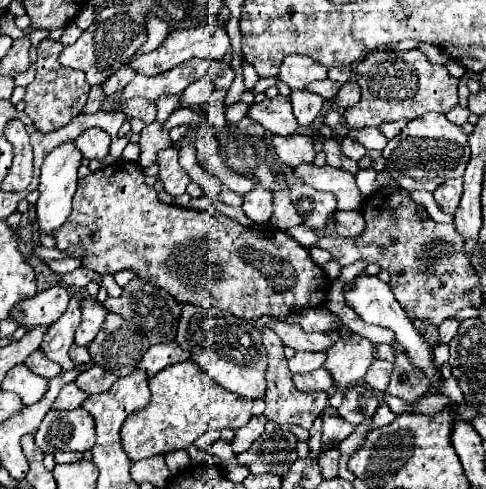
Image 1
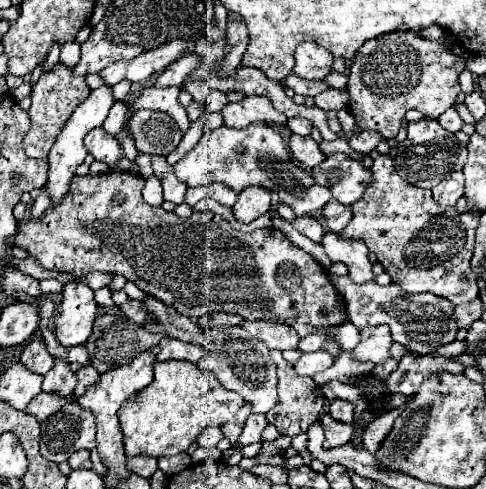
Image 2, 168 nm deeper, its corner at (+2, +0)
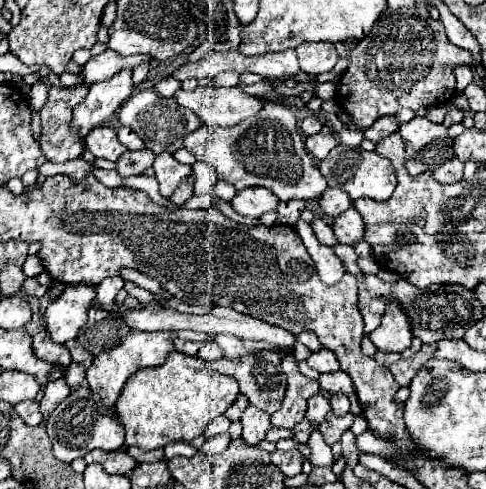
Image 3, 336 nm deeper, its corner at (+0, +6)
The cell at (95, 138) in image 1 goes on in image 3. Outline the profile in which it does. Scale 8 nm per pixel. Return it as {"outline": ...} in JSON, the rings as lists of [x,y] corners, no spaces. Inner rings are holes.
{"outline":[[[98,126],[90,130],[86,136],[86,146],[96,158],[104,158],[112,162],[116,162],[128,150],[124,144],[120,144],[116,130],[108,126]]]}

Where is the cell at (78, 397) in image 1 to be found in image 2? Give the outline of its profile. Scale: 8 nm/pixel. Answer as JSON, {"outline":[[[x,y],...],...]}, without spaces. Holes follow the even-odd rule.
{"outline":[[[40,392],[40,396],[36,396],[36,400],[32,400],[32,404],[28,404],[26,412],[34,414],[40,422],[46,420],[52,412],[58,412],[60,408],[64,408],[66,404],[74,402],[74,396],[60,396],[56,392]]]}

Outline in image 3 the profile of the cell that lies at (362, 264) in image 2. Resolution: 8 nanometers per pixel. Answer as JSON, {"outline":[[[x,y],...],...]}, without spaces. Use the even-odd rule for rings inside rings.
{"outline":[[[350,206],[344,214],[334,216],[332,228],[334,228],[334,234],[340,244],[354,246],[358,240],[362,240],[364,222],[362,222],[362,216],[358,214],[358,210],[354,206]]]}

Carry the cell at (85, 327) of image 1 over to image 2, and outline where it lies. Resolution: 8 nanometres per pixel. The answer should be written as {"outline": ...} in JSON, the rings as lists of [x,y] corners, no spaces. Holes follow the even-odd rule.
{"outline":[[[68,282],[62,292],[62,304],[54,318],[56,338],[62,346],[78,346],[92,334],[92,324],[98,312],[94,292],[80,284]]]}

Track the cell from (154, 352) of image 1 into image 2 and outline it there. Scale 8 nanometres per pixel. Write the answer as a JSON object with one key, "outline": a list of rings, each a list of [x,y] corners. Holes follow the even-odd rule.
{"outline":[[[162,338],[158,344],[158,354],[156,358],[160,362],[166,360],[188,360],[198,364],[200,356],[204,356],[204,348],[200,344],[190,344],[190,342],[180,342],[176,338]]]}

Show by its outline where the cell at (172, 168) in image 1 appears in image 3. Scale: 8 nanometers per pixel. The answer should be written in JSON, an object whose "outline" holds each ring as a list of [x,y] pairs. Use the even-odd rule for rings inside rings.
{"outline":[[[168,152],[156,156],[154,170],[156,170],[156,180],[160,182],[160,194],[164,198],[170,198],[174,188],[192,172],[190,166],[176,162],[176,158]]]}

